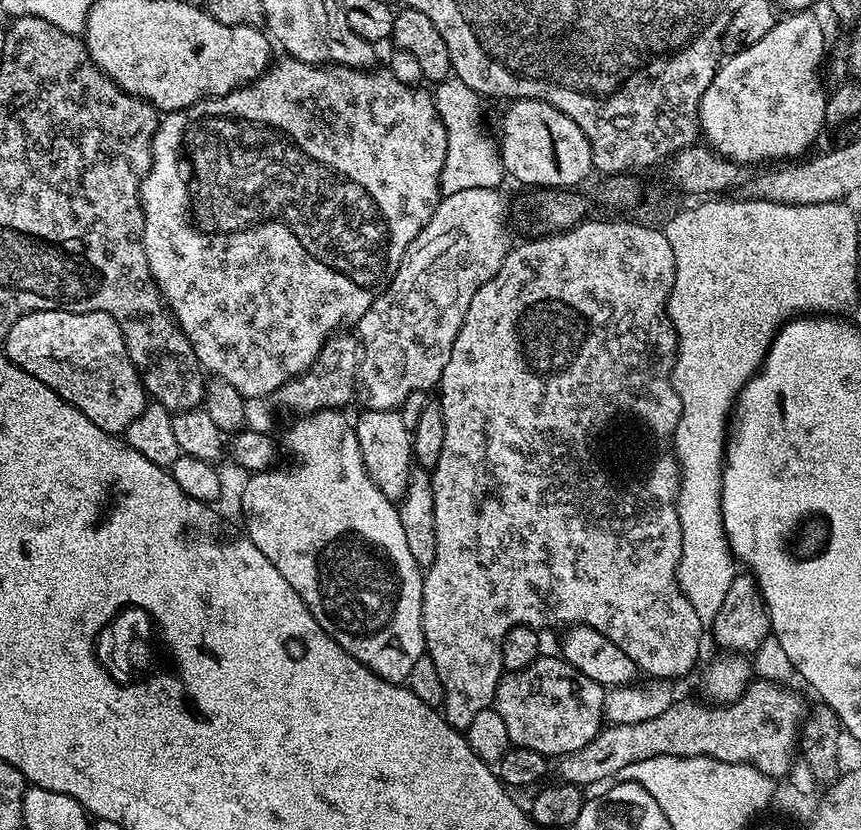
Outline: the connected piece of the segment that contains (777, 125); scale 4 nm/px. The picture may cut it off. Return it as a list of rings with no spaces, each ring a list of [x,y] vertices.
[[[811,11],[794,12],[785,15],[783,18],[777,19],[776,25],[770,30],[770,34],[766,34],[763,38],[758,38],[758,42],[754,42],[746,50],[742,50],[736,56],[728,56],[727,59],[717,67],[714,78],[710,82],[710,86],[706,86],[706,92],[702,94],[700,99],[700,111],[698,113],[698,128],[708,141],[707,147],[716,153],[717,156],[723,156],[727,160],[733,160],[739,164],[749,166],[757,166],[763,160],[780,160],[776,162],[788,162],[793,158],[800,158],[805,155],[804,151],[808,148],[808,143],[816,139],[820,131],[825,131],[826,125],[824,115],[826,114],[826,87],[820,81],[820,63],[824,60],[824,28],[818,21],[812,17]]]

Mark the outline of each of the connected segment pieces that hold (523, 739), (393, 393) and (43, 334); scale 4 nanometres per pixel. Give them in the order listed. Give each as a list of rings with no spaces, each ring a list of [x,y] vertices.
[[[541,654],[530,666],[517,672],[504,672],[496,683],[494,707],[506,724],[509,745],[526,750],[538,750],[549,758],[559,758],[574,750],[582,750],[586,742],[595,738],[605,723],[604,693],[606,688],[580,673],[559,655]]]
[[[460,186],[441,195],[428,225],[408,247],[392,283],[384,295],[374,301],[371,310],[360,317],[358,340],[362,351],[358,356],[354,380],[358,385],[358,400],[360,396],[364,408],[391,412],[399,409],[399,404],[410,399],[415,392],[435,389],[439,385],[452,353],[454,338],[466,318],[474,294],[486,281],[494,278],[494,274],[498,274],[502,262],[508,257],[514,244],[514,240],[508,237],[510,204],[504,201],[502,193],[480,187],[484,186]]]
[[[31,312],[10,330],[7,340],[2,344],[3,352],[16,363],[17,368],[26,370],[31,376],[36,376],[48,388],[65,390],[72,387],[72,393],[67,393],[69,404],[75,406],[94,426],[98,426],[109,434],[127,433],[130,422],[138,418],[146,407],[144,381],[136,364],[128,355],[128,341],[120,323],[105,312]]]

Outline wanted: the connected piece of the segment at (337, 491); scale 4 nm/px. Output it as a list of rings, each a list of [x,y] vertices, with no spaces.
[[[330,407],[295,417],[284,444],[282,440],[283,451],[285,448],[292,455],[292,465],[251,473],[240,492],[243,531],[300,595],[300,601],[335,644],[375,676],[391,684],[404,684],[414,662],[426,654],[422,630],[424,572],[406,546],[406,530],[402,530],[397,505],[376,489],[364,469],[353,421],[340,412]]]

